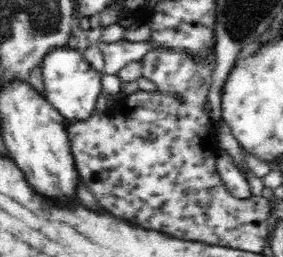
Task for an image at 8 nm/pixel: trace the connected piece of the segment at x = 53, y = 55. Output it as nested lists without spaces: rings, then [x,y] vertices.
[[[50,47],[40,64],[44,97],[66,119],[87,119],[92,114],[101,94],[102,73],[91,67],[79,49]]]

